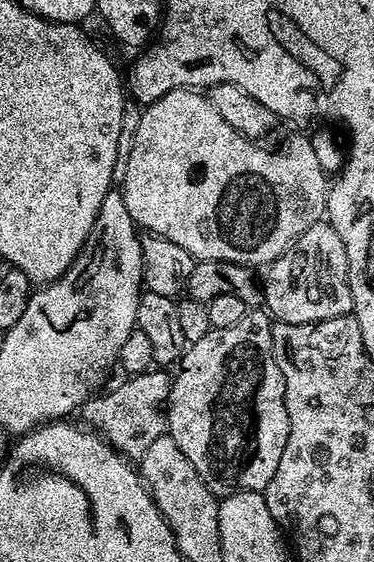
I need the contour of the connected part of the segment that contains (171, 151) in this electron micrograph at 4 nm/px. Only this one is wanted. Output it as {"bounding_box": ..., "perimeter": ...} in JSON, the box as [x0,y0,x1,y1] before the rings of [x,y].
{"bounding_box":[122,87,330,269],"perimeter":[[[187,87],[167,91],[162,97],[158,97],[158,101],[147,104],[141,111],[144,112],[141,113],[140,120],[134,123],[130,161],[126,165],[126,173],[122,176],[126,209],[130,209],[130,217],[136,222],[136,226],[141,232],[166,237],[166,241],[174,241],[174,245],[182,245],[182,249],[186,249],[186,253],[190,253],[192,258],[197,261],[221,259],[231,263],[241,263],[243,267],[259,269],[260,266],[263,268],[265,265],[271,265],[308,226],[321,222],[326,211],[330,183],[323,167],[319,165],[318,159],[314,155],[312,140],[307,134],[305,136],[290,136],[284,143],[284,151],[271,151],[268,147],[259,147],[261,144],[257,140],[238,133],[233,127],[226,125],[226,121],[222,121],[218,109],[214,109],[214,105],[210,105],[207,94]]]}

